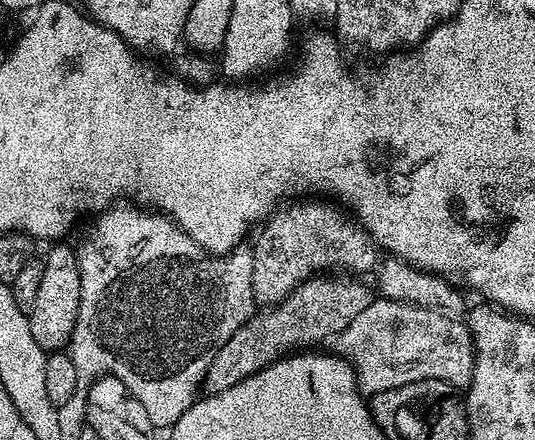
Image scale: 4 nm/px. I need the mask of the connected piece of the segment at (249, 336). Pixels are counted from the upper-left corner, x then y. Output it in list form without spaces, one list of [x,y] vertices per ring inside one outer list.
[[[334,273],[329,277],[315,277],[304,281],[295,291],[288,293],[284,301],[275,307],[267,307],[250,316],[250,320],[236,331],[218,350],[216,357],[206,370],[204,391],[206,395],[219,395],[232,385],[240,385],[248,377],[260,373],[277,359],[284,359],[291,353],[303,349],[314,349],[325,341],[348,329],[348,324],[358,314],[364,313],[376,297],[366,284],[367,280],[349,273]]]

